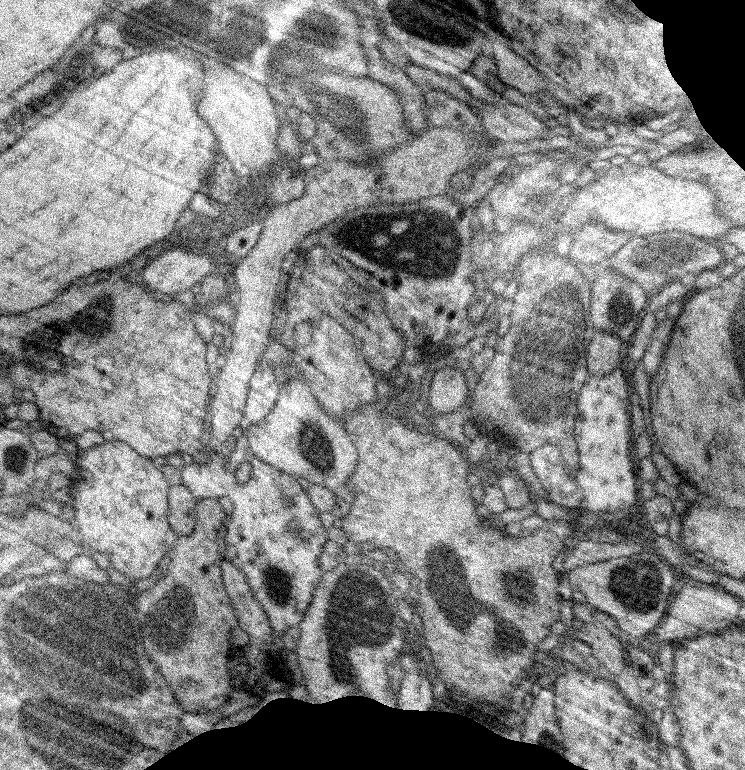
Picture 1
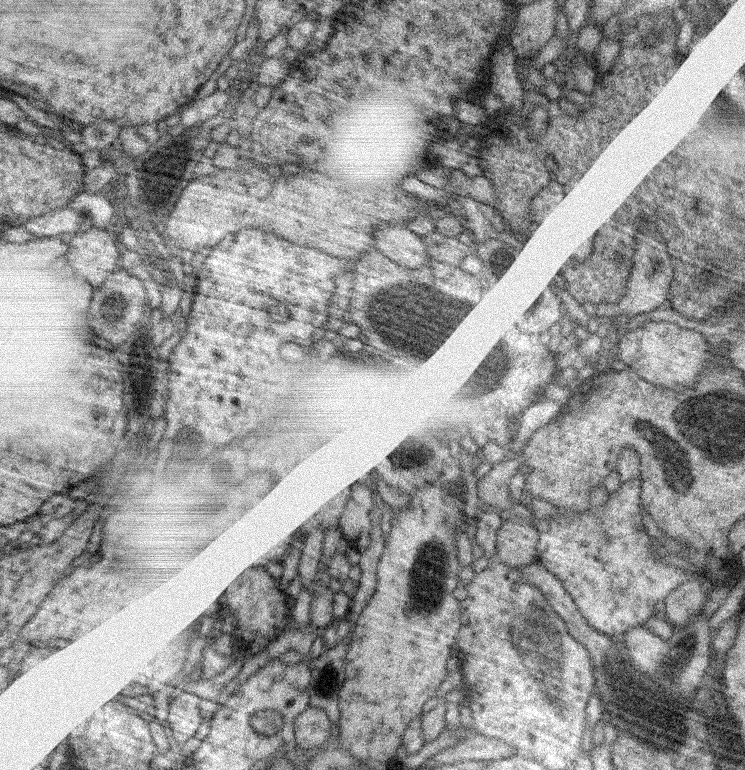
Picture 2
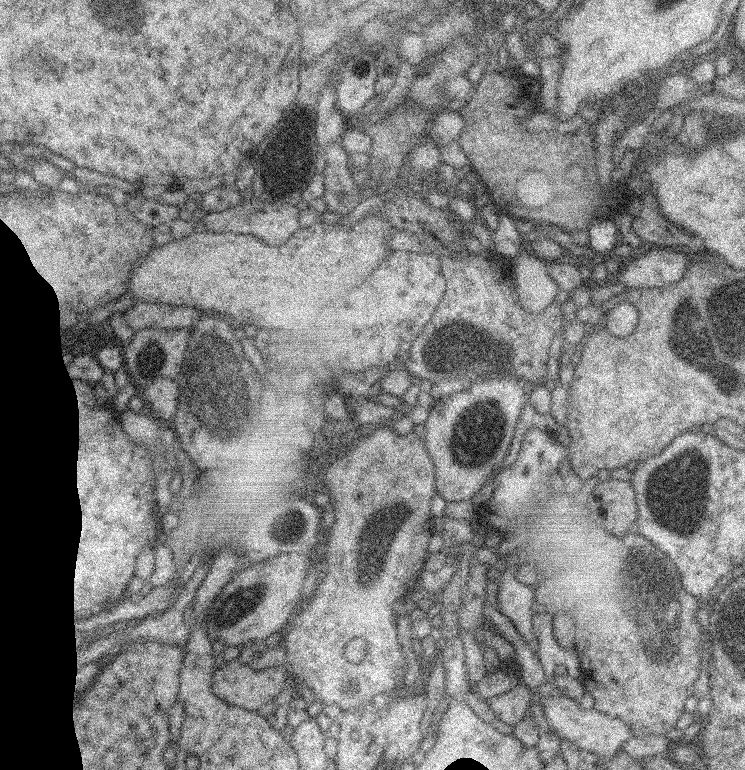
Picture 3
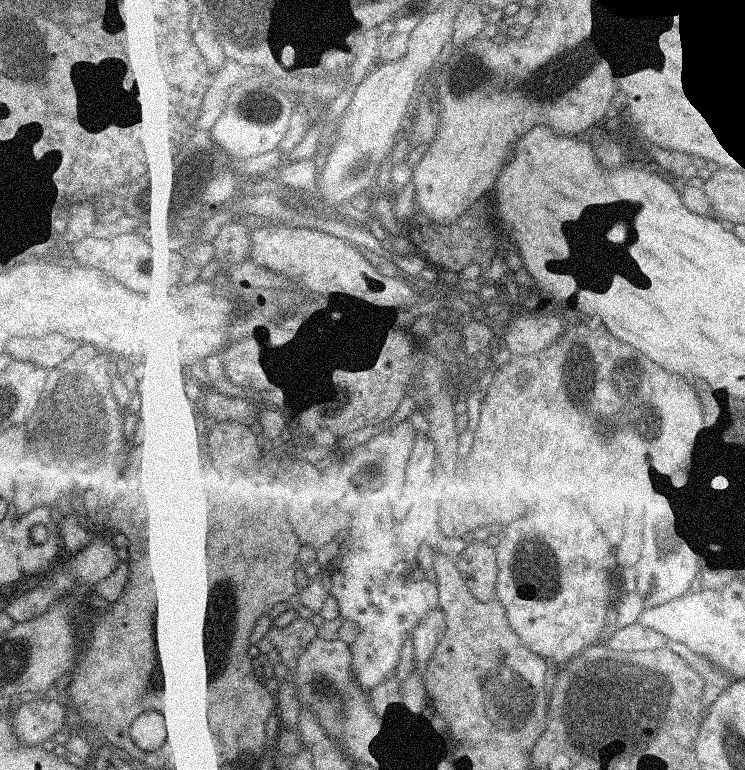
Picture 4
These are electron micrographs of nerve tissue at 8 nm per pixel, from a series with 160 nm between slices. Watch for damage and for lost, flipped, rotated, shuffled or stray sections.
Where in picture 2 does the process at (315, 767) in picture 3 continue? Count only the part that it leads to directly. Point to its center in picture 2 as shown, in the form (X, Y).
(184, 717)

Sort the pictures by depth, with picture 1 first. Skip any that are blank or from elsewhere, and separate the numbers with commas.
1, 4, 3, 2

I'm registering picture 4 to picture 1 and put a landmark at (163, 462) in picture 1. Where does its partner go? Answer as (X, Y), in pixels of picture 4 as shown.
(505, 529)

